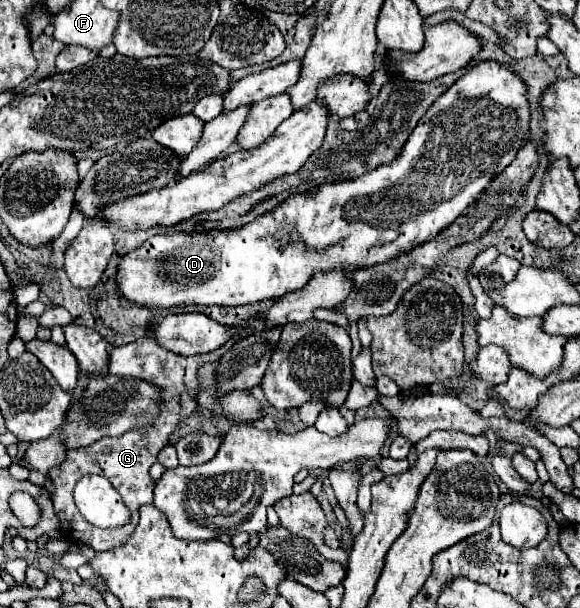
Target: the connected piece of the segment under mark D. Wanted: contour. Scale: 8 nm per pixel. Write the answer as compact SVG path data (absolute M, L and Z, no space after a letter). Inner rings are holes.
M478 62L426 110L406 140L402 154L398 154L394 162L378 166L376 170L348 182L322 184L310 192L294 194L274 208L274 212L256 218L240 230L170 232L152 236L142 248L122 258L116 278L118 290L124 298L140 306L238 306L300 290L308 284L312 274L334 270L336 266L368 268L394 260L398 254L410 252L412 248L438 236L460 214L464 214L466 208L476 202L476 198L480 198L494 176L516 158L524 134L528 132L528 120L530 110L526 100L526 84L514 72L496 62ZM452 156L454 160L460 160L456 168L452 164ZM296 242L302 242L306 252L314 252L316 256L300 256Z

